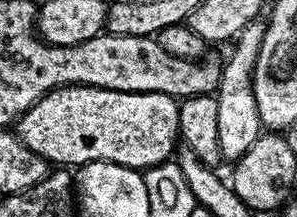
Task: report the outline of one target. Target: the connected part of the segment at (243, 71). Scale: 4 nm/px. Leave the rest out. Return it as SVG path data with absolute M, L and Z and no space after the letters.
M262 21L250 22L247 27L234 39L235 51L228 56L227 62L221 68L219 88L214 95L217 100L217 144L221 148L223 158L233 164L264 133L265 127L261 116L257 112L257 96L253 94L253 78L255 76L255 65L257 64L259 49L263 43L263 31L265 29Z

